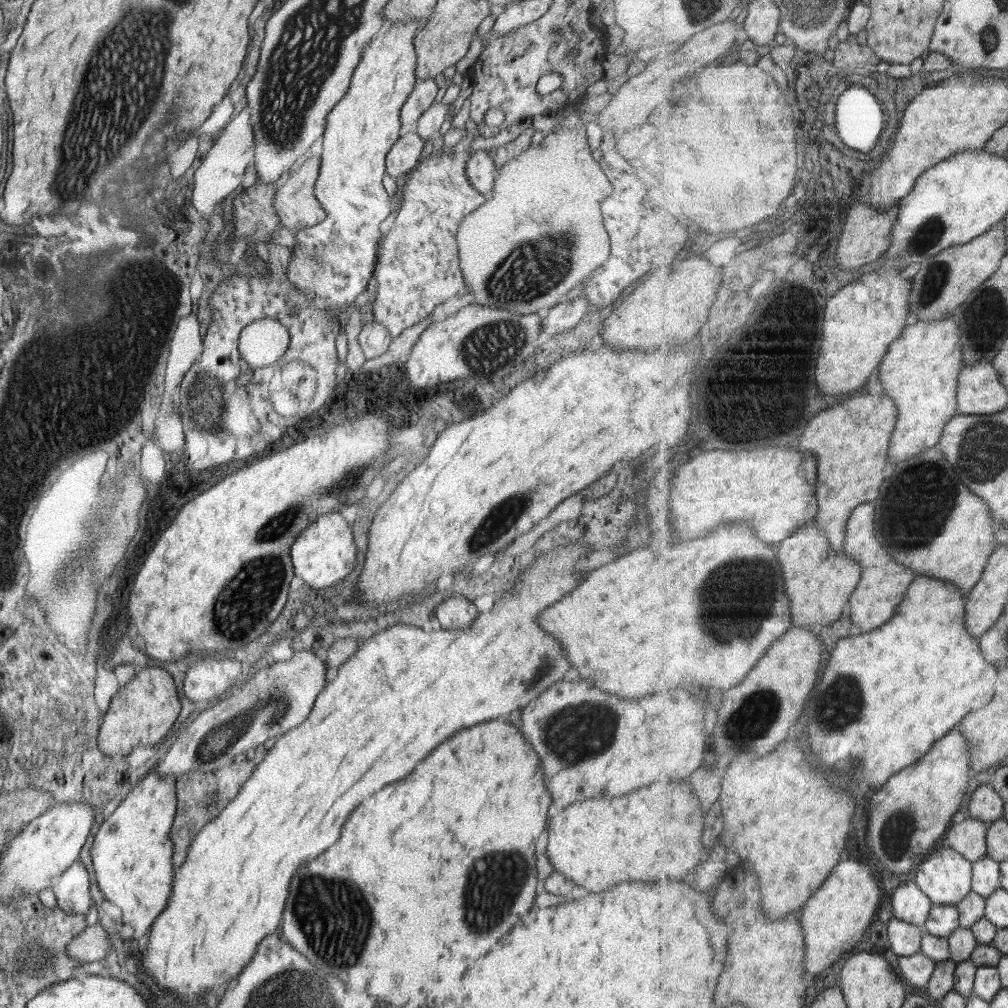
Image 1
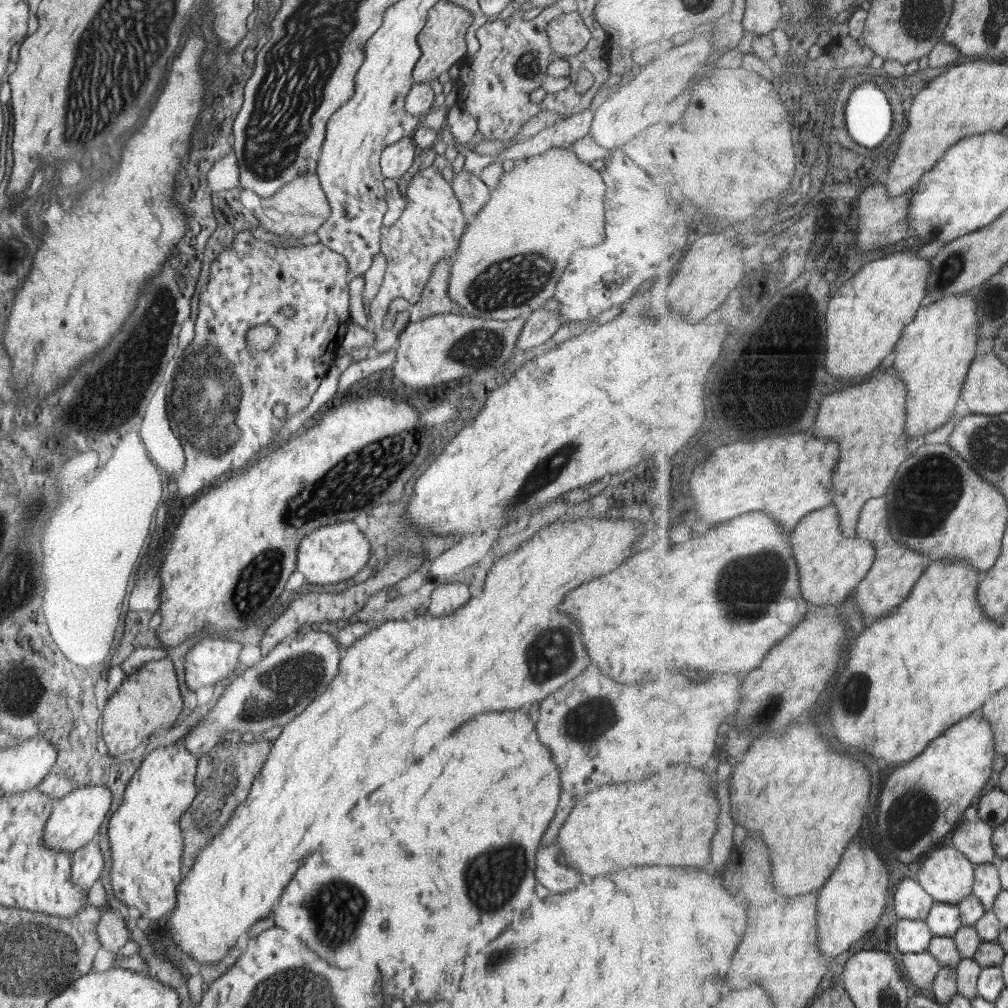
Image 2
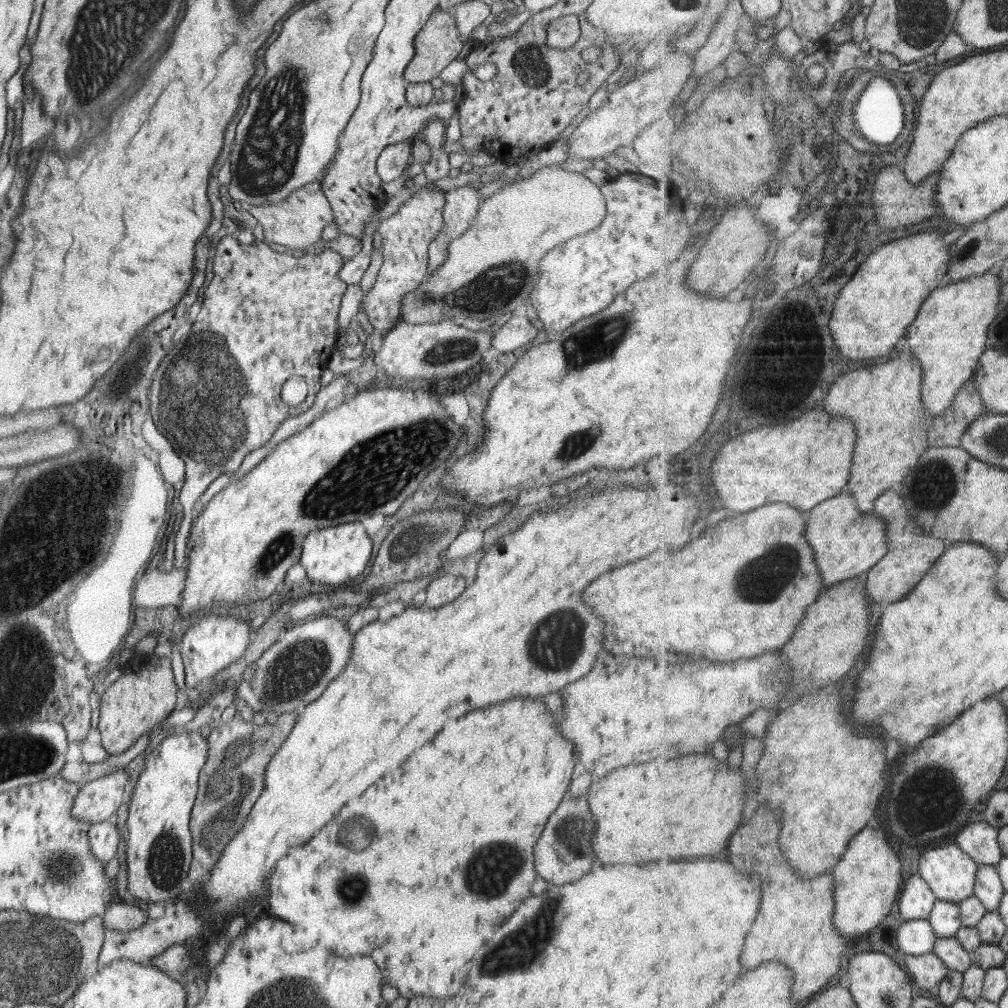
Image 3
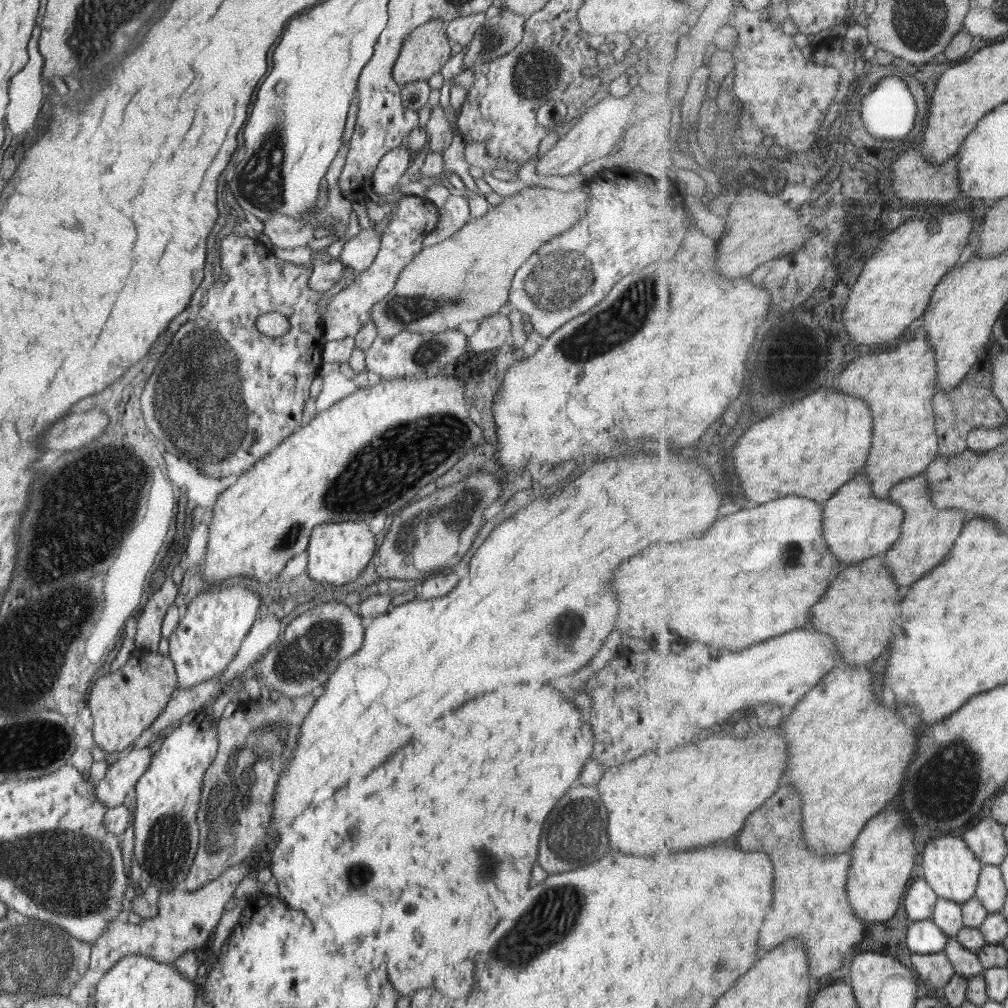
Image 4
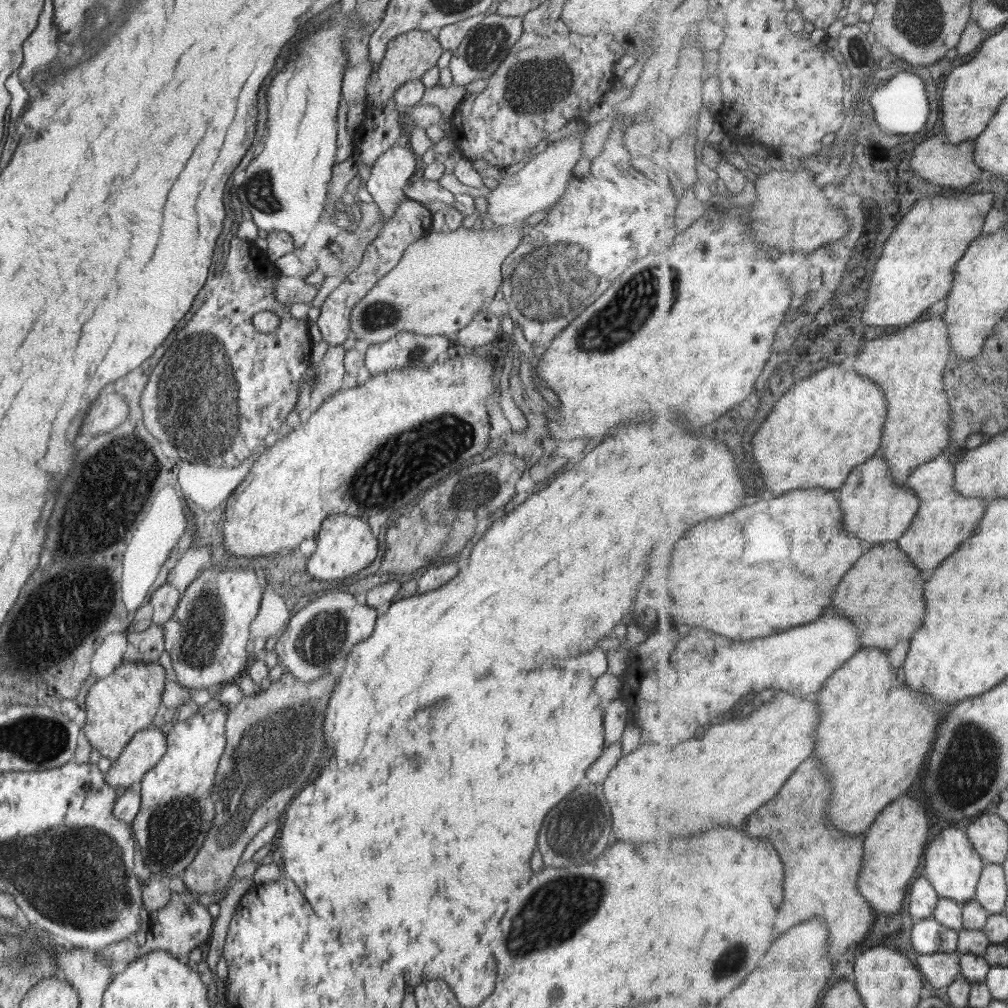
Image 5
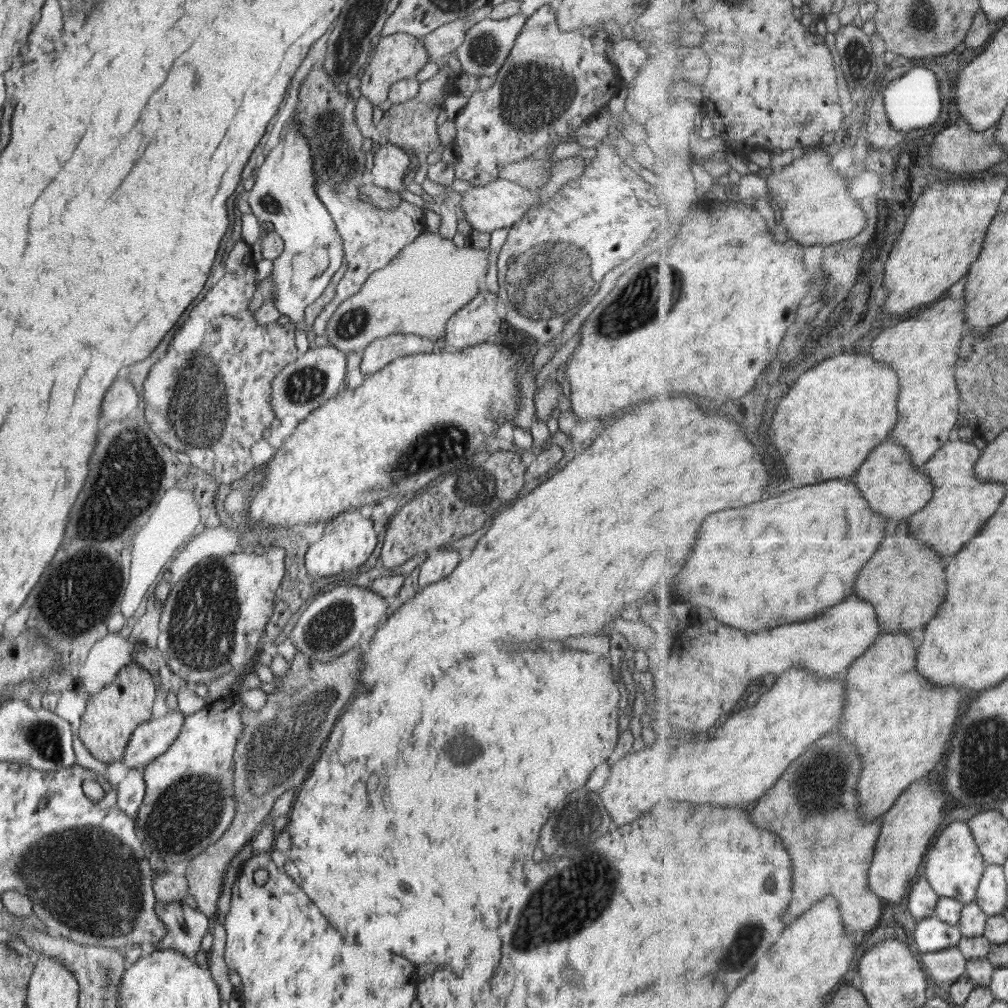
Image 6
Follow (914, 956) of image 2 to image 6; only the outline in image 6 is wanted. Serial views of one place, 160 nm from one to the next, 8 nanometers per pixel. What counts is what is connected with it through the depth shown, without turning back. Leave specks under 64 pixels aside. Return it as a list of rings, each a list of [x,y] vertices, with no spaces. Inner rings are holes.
[[[959,946],[938,952],[922,953],[920,958],[938,984],[958,982],[968,974],[971,962]]]

